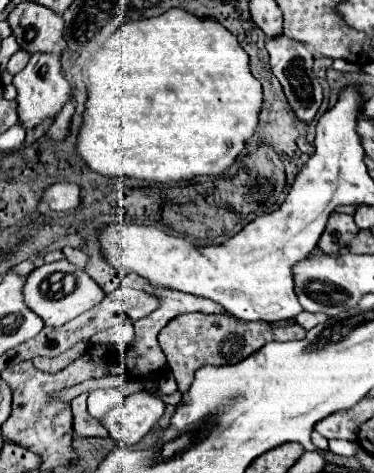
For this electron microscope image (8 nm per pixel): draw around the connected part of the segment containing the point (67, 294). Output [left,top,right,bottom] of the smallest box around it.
[24,260,104,326]

